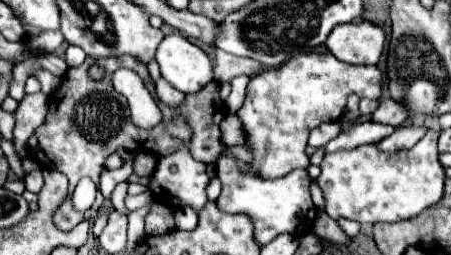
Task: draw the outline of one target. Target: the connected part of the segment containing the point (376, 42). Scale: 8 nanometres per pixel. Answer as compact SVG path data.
M348 22L332 28L326 48L348 64L376 64L384 50L386 34L372 22Z

